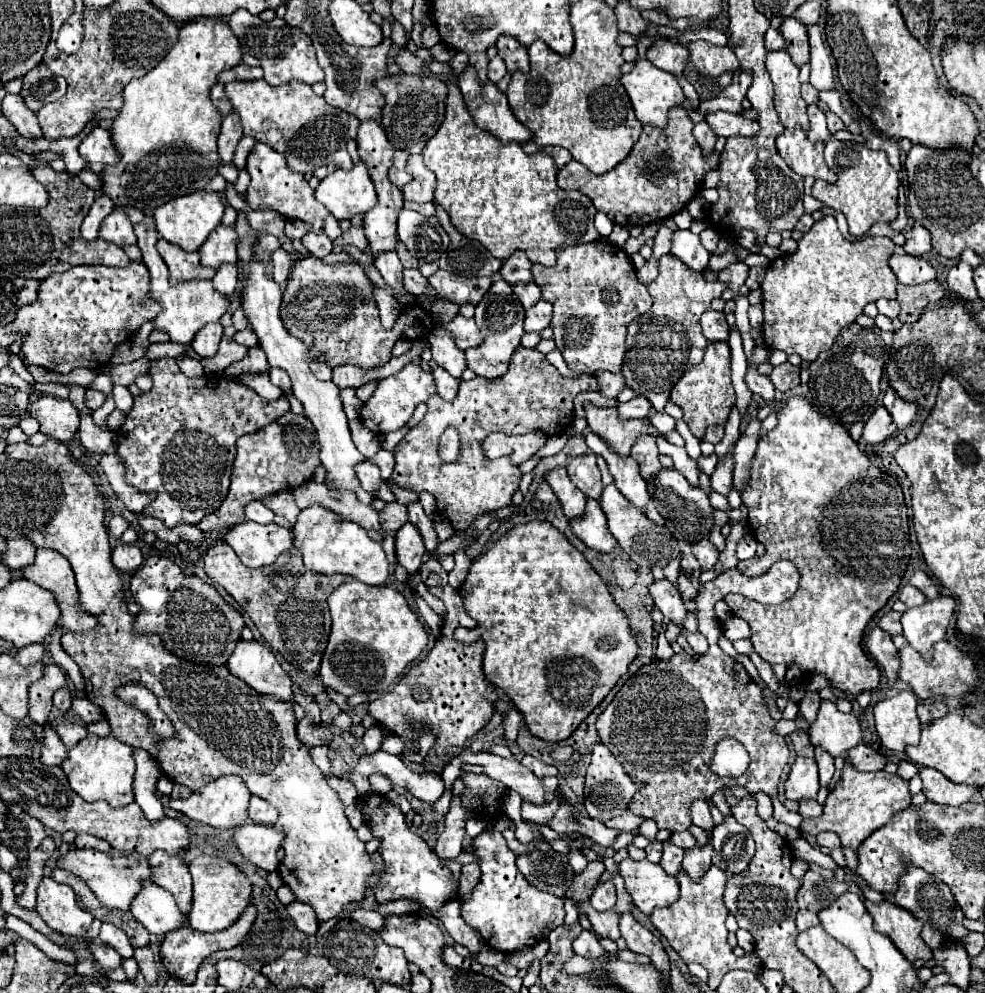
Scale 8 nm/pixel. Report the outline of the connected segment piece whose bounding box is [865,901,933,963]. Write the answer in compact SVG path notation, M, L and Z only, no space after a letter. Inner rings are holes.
M865 901L865 907L867 907L869 915L873 917L875 931L881 931L883 935L887 935L893 941L893 945L911 963L917 959L921 959L921 961L933 959L931 949L919 937L921 925L911 913L907 913L905 909L889 903L889 901L883 901L879 905Z

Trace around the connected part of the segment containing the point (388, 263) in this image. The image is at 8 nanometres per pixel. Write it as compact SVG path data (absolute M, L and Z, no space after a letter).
M385 251L383 255L375 255L375 267L381 273L381 277L393 287L395 293L403 291L401 283L401 261L395 251Z

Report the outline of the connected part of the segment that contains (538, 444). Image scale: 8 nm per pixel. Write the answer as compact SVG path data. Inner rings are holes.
M493 431L483 439L483 453L487 459L497 459L501 455L509 455L515 465L531 459L547 441L543 431L529 431L523 435L505 435L501 431Z

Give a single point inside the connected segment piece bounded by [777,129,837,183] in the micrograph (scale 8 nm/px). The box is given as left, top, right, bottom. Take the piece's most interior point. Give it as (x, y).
(798, 152)

